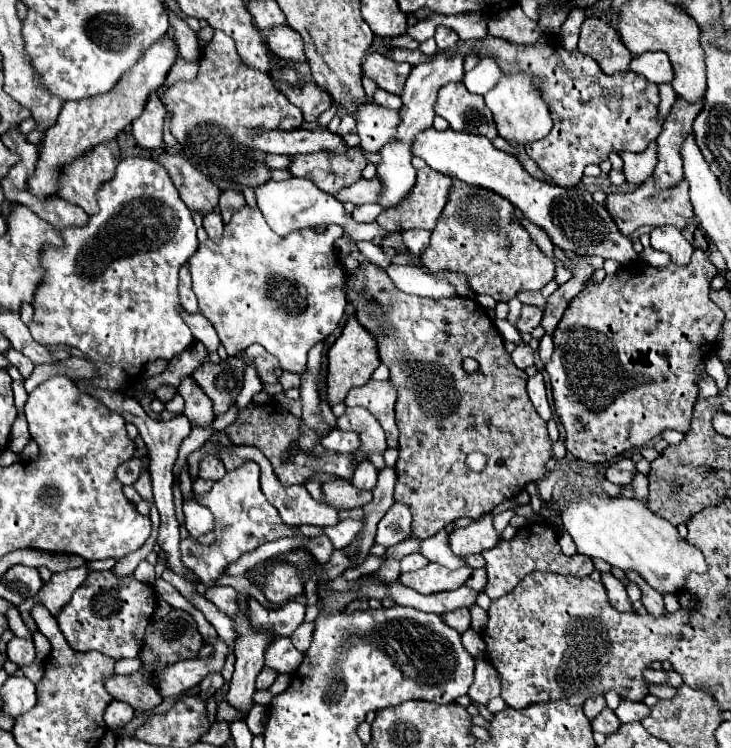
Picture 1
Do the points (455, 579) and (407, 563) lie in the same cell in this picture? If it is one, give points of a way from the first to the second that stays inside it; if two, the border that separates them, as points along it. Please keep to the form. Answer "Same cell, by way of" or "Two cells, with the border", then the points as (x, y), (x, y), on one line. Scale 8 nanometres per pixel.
Two cells, with the border (401, 572), (407, 573), (412, 571), (418, 571), (418, 569), (423, 569), (424, 567), (426, 567), (426, 565), (428, 565), (428, 563), (431, 562)

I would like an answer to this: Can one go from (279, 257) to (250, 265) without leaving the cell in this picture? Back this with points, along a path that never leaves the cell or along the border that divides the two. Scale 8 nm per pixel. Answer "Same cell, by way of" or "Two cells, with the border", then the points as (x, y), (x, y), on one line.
Same cell, by way of (252, 263)

